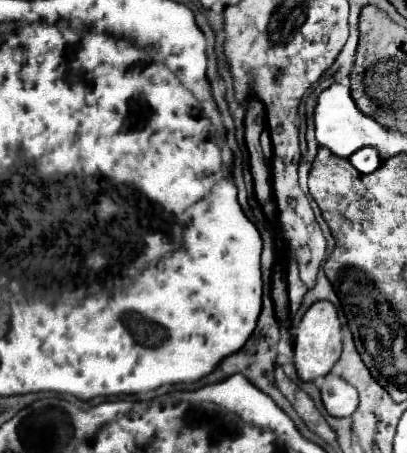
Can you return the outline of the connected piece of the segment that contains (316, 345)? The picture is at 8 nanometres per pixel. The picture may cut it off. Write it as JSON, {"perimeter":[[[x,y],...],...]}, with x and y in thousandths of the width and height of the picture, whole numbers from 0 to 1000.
{"perimeter":[[[789,662],[774,667],[735,711],[725,728],[725,812],[744,843],[769,843],[784,830],[799,830],[813,821],[823,799],[838,786],[838,724],[828,684],[813,667]]]}

